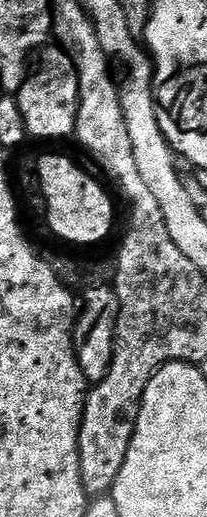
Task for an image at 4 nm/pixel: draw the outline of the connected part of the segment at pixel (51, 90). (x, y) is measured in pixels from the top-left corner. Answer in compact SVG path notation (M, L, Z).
M61 47L47 48L41 57L38 70L27 76L16 94L26 132L31 138L43 137L46 141L54 141L57 137L73 138L74 124L78 118L78 72L74 69L74 61Z

